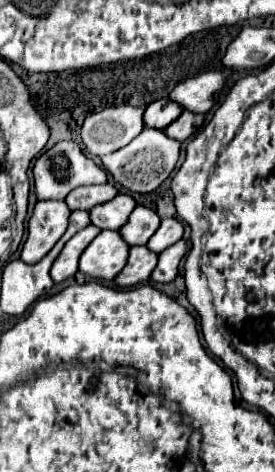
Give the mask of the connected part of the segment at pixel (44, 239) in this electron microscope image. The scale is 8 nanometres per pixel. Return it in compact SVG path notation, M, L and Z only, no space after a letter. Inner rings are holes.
M37 201L29 219L29 235L21 251L21 261L39 263L65 233L71 209L65 201Z

